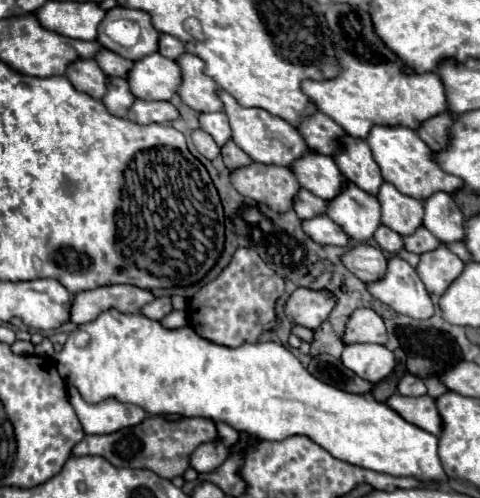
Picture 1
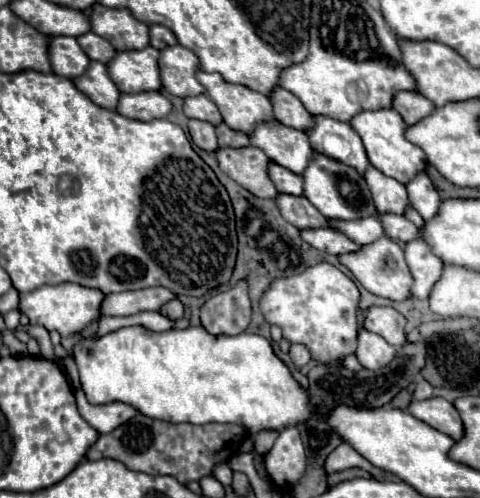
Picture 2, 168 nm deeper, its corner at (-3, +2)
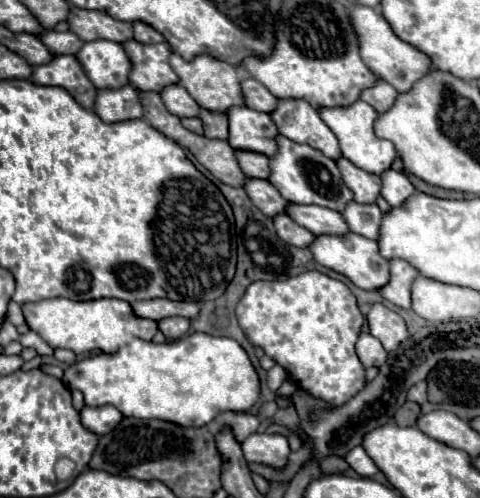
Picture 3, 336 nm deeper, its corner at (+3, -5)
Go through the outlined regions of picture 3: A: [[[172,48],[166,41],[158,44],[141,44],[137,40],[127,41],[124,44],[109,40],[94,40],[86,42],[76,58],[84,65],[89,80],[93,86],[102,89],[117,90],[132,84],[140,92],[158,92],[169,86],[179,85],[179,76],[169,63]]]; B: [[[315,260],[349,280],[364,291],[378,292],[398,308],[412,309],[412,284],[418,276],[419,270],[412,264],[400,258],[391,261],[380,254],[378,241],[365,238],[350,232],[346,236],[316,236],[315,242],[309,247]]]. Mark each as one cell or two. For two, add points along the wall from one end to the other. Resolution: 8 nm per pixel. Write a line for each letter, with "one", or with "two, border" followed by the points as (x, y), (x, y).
A: two, border (122, 44), (132, 63), (129, 74), (130, 83)
B: two, border (390, 261), (390, 277), (377, 291)

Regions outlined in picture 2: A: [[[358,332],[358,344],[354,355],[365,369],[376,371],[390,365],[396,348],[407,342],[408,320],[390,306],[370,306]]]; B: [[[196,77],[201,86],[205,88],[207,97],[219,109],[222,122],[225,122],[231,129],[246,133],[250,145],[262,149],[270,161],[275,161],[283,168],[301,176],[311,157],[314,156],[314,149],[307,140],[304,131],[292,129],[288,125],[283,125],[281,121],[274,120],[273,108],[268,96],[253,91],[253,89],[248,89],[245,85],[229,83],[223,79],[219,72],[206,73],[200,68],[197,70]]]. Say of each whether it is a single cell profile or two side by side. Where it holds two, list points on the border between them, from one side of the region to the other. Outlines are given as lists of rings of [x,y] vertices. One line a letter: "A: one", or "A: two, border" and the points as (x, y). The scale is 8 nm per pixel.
A: two, border (363, 328), (380, 334), (395, 348)
B: two, border (273, 120), (263, 120), (247, 134)

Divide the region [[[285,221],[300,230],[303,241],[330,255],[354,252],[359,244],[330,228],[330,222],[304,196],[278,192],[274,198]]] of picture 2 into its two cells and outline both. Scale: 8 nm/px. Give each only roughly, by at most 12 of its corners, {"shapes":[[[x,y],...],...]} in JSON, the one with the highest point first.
{"shapes":[[[278,192],[283,219],[299,230],[330,227],[304,196]],[[330,227],[300,229],[303,241],[330,255],[359,244]]]}

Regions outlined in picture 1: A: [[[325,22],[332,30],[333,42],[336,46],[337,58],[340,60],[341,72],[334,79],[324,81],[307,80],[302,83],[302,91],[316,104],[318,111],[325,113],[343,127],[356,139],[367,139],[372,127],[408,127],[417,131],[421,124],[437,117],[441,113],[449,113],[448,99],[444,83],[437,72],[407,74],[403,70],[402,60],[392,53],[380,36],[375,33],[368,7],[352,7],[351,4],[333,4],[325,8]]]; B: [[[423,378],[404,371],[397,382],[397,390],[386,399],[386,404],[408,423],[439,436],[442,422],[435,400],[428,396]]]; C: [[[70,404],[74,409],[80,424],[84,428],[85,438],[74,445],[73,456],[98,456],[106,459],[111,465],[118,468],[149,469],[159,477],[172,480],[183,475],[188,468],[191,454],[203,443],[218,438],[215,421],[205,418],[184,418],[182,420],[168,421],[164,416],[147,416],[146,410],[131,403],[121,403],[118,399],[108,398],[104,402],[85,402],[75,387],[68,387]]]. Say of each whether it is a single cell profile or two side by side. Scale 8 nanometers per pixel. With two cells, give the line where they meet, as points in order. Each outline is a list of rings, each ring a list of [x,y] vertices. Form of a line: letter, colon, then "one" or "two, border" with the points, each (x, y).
A: one
B: two, border (395, 391), (404, 395), (426, 395)
C: two, border (147, 416), (134, 426), (127, 426), (104, 434), (85, 434)

